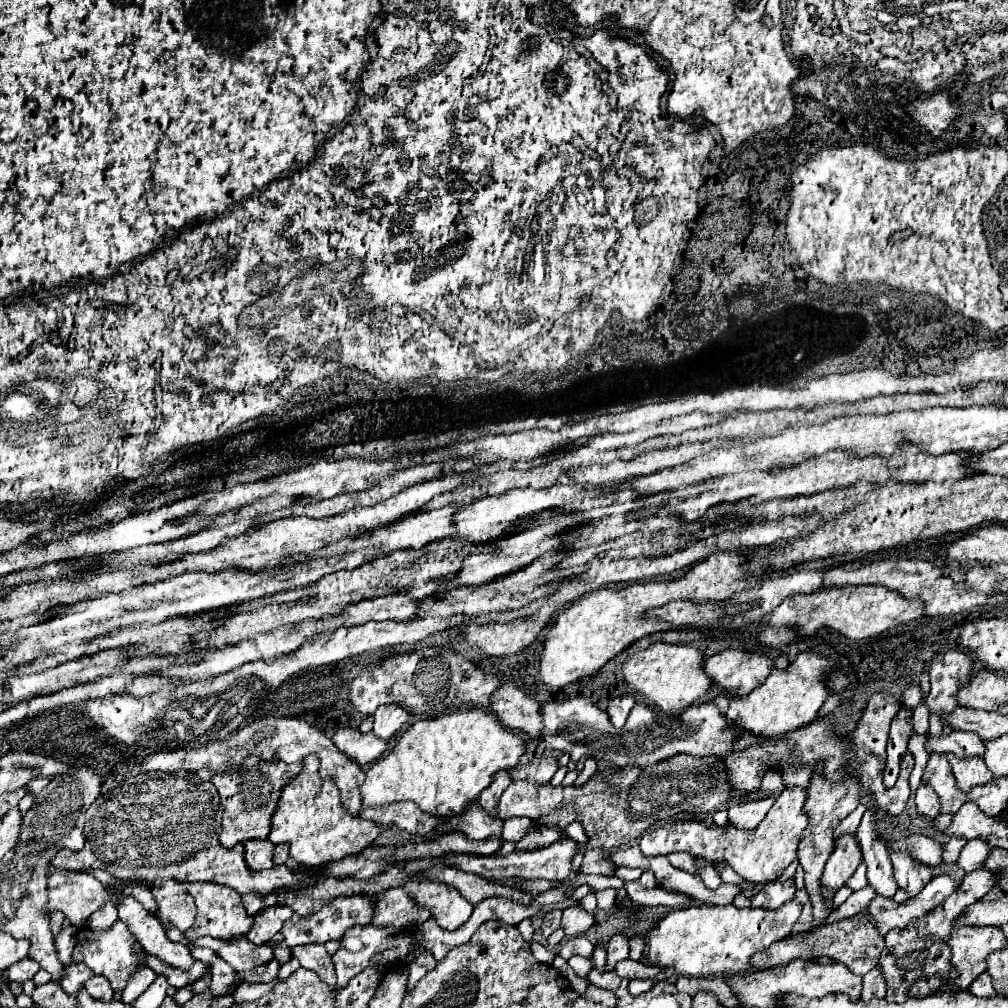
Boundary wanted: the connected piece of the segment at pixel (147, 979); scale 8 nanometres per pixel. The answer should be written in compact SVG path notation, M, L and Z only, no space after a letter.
M150 967L136 969L136 973L132 973L132 977L128 977L128 985L124 987L122 1001L124 1003L132 1003L140 993L144 993L150 987L150 983L154 979L156 979L156 973Z

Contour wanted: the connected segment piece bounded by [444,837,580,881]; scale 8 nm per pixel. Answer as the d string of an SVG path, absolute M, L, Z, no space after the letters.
M564 837L564 841L556 841L550 847L534 849L534 851L514 851L510 855L498 857L484 857L484 855L448 855L444 857L446 865L476 873L488 881L502 881L502 879L548 879L548 881L564 881L568 879L572 871L572 859L580 851L580 845L572 841L570 837Z

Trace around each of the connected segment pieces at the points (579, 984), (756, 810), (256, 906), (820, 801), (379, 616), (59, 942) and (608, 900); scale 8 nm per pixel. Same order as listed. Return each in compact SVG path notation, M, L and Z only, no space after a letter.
M571 968L567 969L566 973L564 973L564 976L566 979L568 979L572 990L576 991L576 993L580 995L584 993L589 985L588 980L578 977Z
M772 797L732 805L728 809L728 821L738 829L756 829L772 805L774 805Z
M250 893L244 895L244 897L242 897L242 903L244 903L244 909L246 909L248 915L258 913L258 911L262 909L262 897L256 895L256 893L252 893L252 895L250 895Z
M816 769L816 773L812 775L812 783L808 789L808 801L804 805L804 813L810 815L810 825L804 831L804 837L800 841L800 853L798 853L798 861L806 873L806 891L810 895L812 907L814 907L814 925L822 923L822 919L826 919L830 915L830 907L822 901L820 895L820 875L824 869L824 863L828 861L832 849L834 849L834 841L832 841L832 829L838 825L838 821L842 817L846 817L850 811L856 809L858 799L860 799L860 785L856 779L846 777L842 781L830 783L824 781L824 777L820 777L820 769Z
M388 595L388 597L378 597L374 601L360 601L356 605L346 607L340 615L328 616L330 631L336 627L352 627L352 625L362 625L368 621L386 621L386 619L396 619L404 621L412 617L416 611L416 601L410 601L404 595Z
M64 927L58 937L56 937L56 949L60 953L60 961L68 967L72 965L72 949L74 949L74 939L76 939L76 927Z
M616 889L596 891L596 899L598 899L598 907L600 909L612 909L614 903L616 903Z

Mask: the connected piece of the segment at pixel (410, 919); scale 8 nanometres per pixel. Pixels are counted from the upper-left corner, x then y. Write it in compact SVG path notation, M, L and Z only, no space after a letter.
M398 887L398 889L388 889L384 891L376 903L374 903L374 917L372 925L376 927L410 927L410 925L420 925L428 919L430 915L416 905L408 895Z

